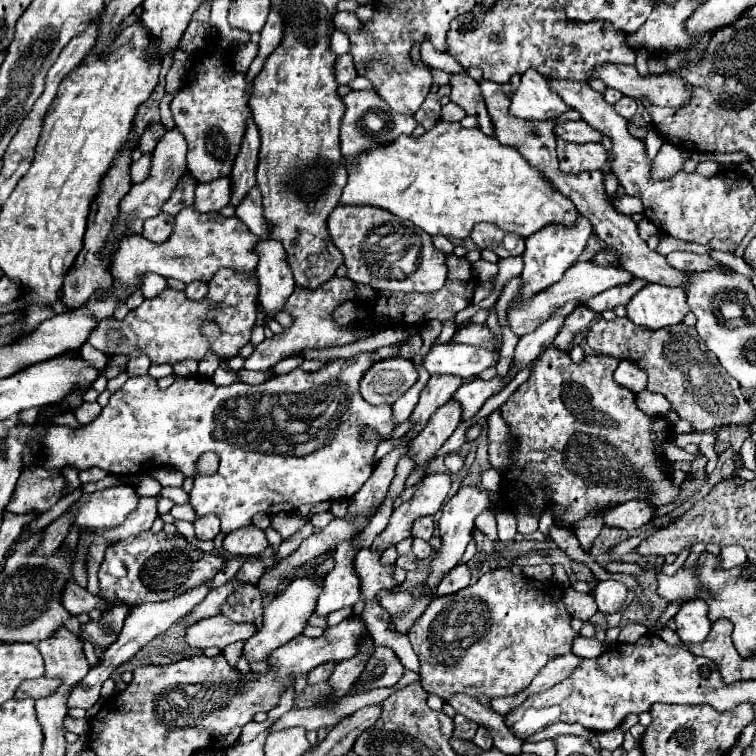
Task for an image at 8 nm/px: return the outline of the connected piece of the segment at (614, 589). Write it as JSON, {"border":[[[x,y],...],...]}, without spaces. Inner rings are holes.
{"border":[[[602,580],[596,590],[594,590],[594,598],[598,604],[598,610],[604,614],[614,614],[620,610],[620,606],[626,600],[626,586],[618,580]]]}

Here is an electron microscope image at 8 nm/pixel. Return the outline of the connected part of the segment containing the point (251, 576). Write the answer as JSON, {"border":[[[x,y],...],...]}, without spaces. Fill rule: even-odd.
{"border":[[[248,560],[248,562],[244,562],[244,566],[240,568],[238,578],[256,584],[262,574],[264,574],[264,564],[262,564],[262,560]]]}

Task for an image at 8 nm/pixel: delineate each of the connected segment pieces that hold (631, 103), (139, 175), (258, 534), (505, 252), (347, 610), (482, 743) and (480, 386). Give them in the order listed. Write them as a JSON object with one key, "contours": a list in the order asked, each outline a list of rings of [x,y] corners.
{"contours":[[[[622,96],[622,98],[614,104],[614,108],[616,108],[616,112],[618,112],[620,116],[624,116],[626,120],[630,120],[630,118],[634,116],[634,112],[636,112],[636,100],[634,100],[634,98],[628,98],[628,96]]],[[[146,154],[138,162],[134,162],[130,172],[132,172],[132,182],[142,182],[150,172],[150,154]]],[[[250,524],[246,528],[234,530],[224,538],[224,550],[236,556],[252,556],[262,552],[268,546],[264,530]]],[[[478,224],[472,232],[472,240],[480,250],[494,250],[500,258],[520,256],[524,252],[522,236],[512,232],[502,232],[496,224]]],[[[344,607],[340,610],[334,611],[328,615],[327,627],[335,626],[342,620],[347,619],[353,613],[353,607]]],[[[478,728],[476,736],[474,736],[474,744],[480,748],[480,750],[490,750],[492,748],[492,736],[490,732],[486,732],[486,728]]],[[[476,378],[476,380],[472,380],[472,382],[462,384],[462,388],[458,388],[458,392],[454,394],[454,398],[460,400],[460,404],[462,404],[462,420],[474,418],[474,416],[478,414],[478,410],[482,408],[482,404],[484,404],[490,396],[498,394],[498,392],[506,386],[508,380],[510,380],[510,378],[506,378],[506,380],[494,378],[494,380],[488,380],[488,382],[486,382],[486,380]]]]}

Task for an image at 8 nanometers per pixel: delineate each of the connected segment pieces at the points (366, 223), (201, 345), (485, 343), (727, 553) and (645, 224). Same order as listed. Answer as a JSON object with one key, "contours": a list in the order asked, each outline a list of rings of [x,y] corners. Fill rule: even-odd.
{"contours":[[[[338,204],[328,218],[332,242],[344,254],[348,278],[372,286],[376,292],[422,292],[430,294],[446,282],[446,254],[436,250],[432,236],[410,222],[398,220],[394,214],[376,206]]],[[[220,268],[210,280],[210,292],[208,292],[206,300],[192,302],[184,296],[184,292],[166,288],[156,298],[144,300],[136,310],[128,312],[124,322],[110,320],[110,324],[106,324],[106,328],[98,328],[98,332],[94,332],[94,336],[90,336],[88,342],[104,354],[110,354],[110,356],[126,354],[128,358],[148,356],[154,364],[176,364],[186,358],[202,360],[208,348],[218,352],[222,358],[232,358],[238,354],[238,350],[242,346],[246,346],[250,342],[250,332],[258,318],[256,298],[258,298],[256,272],[250,276],[244,276],[230,268]],[[206,320],[216,322],[222,332],[212,342],[206,336],[202,336],[202,332],[200,332],[200,326]],[[110,330],[118,330],[122,334],[122,338],[118,342],[108,342],[106,334]]],[[[466,324],[462,330],[454,334],[456,344],[474,344],[480,348],[500,348],[502,342],[494,340],[494,334],[486,324]]],[[[724,546],[720,552],[720,566],[722,568],[736,568],[746,564],[746,552],[740,546]]],[[[642,218],[642,220],[638,222],[638,232],[640,232],[640,238],[642,238],[642,240],[648,240],[650,236],[658,236],[658,238],[666,236],[666,234],[658,232],[658,228],[656,228],[650,220],[646,220],[646,218]]]]}

